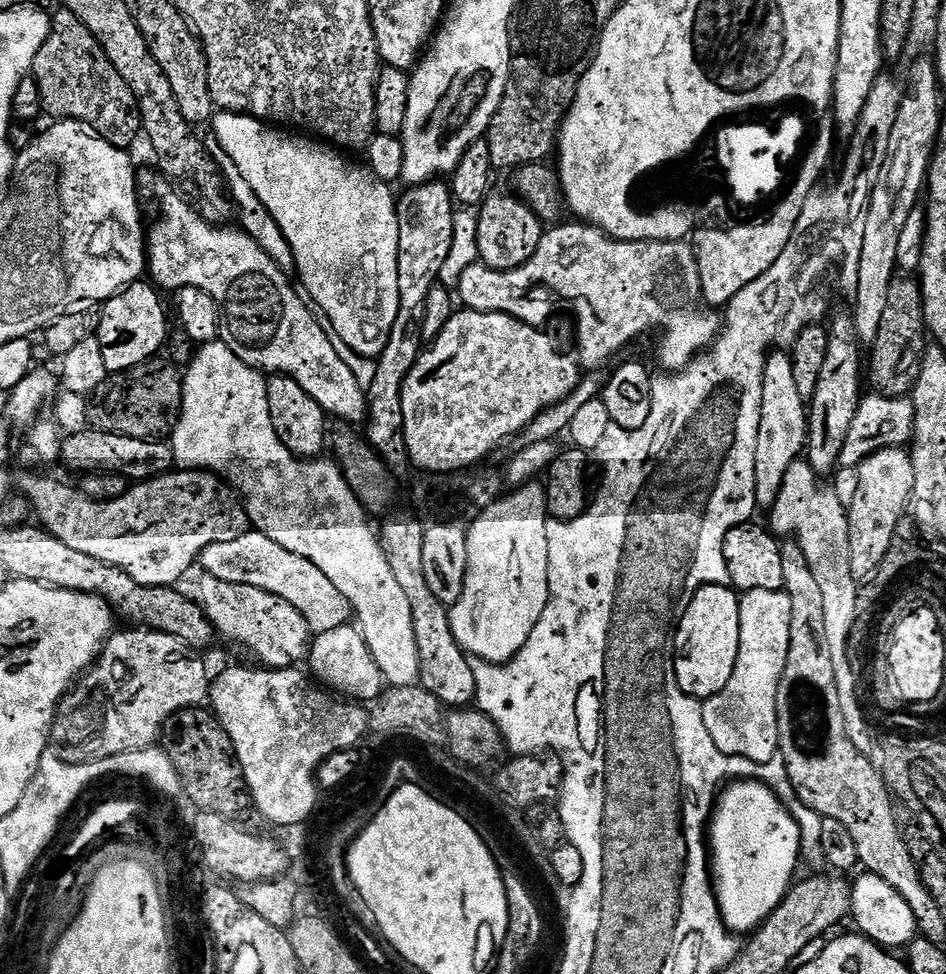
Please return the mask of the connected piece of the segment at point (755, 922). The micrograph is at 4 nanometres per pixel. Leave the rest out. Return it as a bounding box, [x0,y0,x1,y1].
[710,780,801,934]

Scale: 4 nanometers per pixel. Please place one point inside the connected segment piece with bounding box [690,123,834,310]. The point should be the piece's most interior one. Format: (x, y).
(728, 259)

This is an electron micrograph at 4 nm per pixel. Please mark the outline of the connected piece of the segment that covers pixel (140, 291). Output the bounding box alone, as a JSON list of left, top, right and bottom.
[95,282,168,373]

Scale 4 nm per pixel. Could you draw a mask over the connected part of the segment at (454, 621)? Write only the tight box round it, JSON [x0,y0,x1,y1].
[448,483,550,664]

